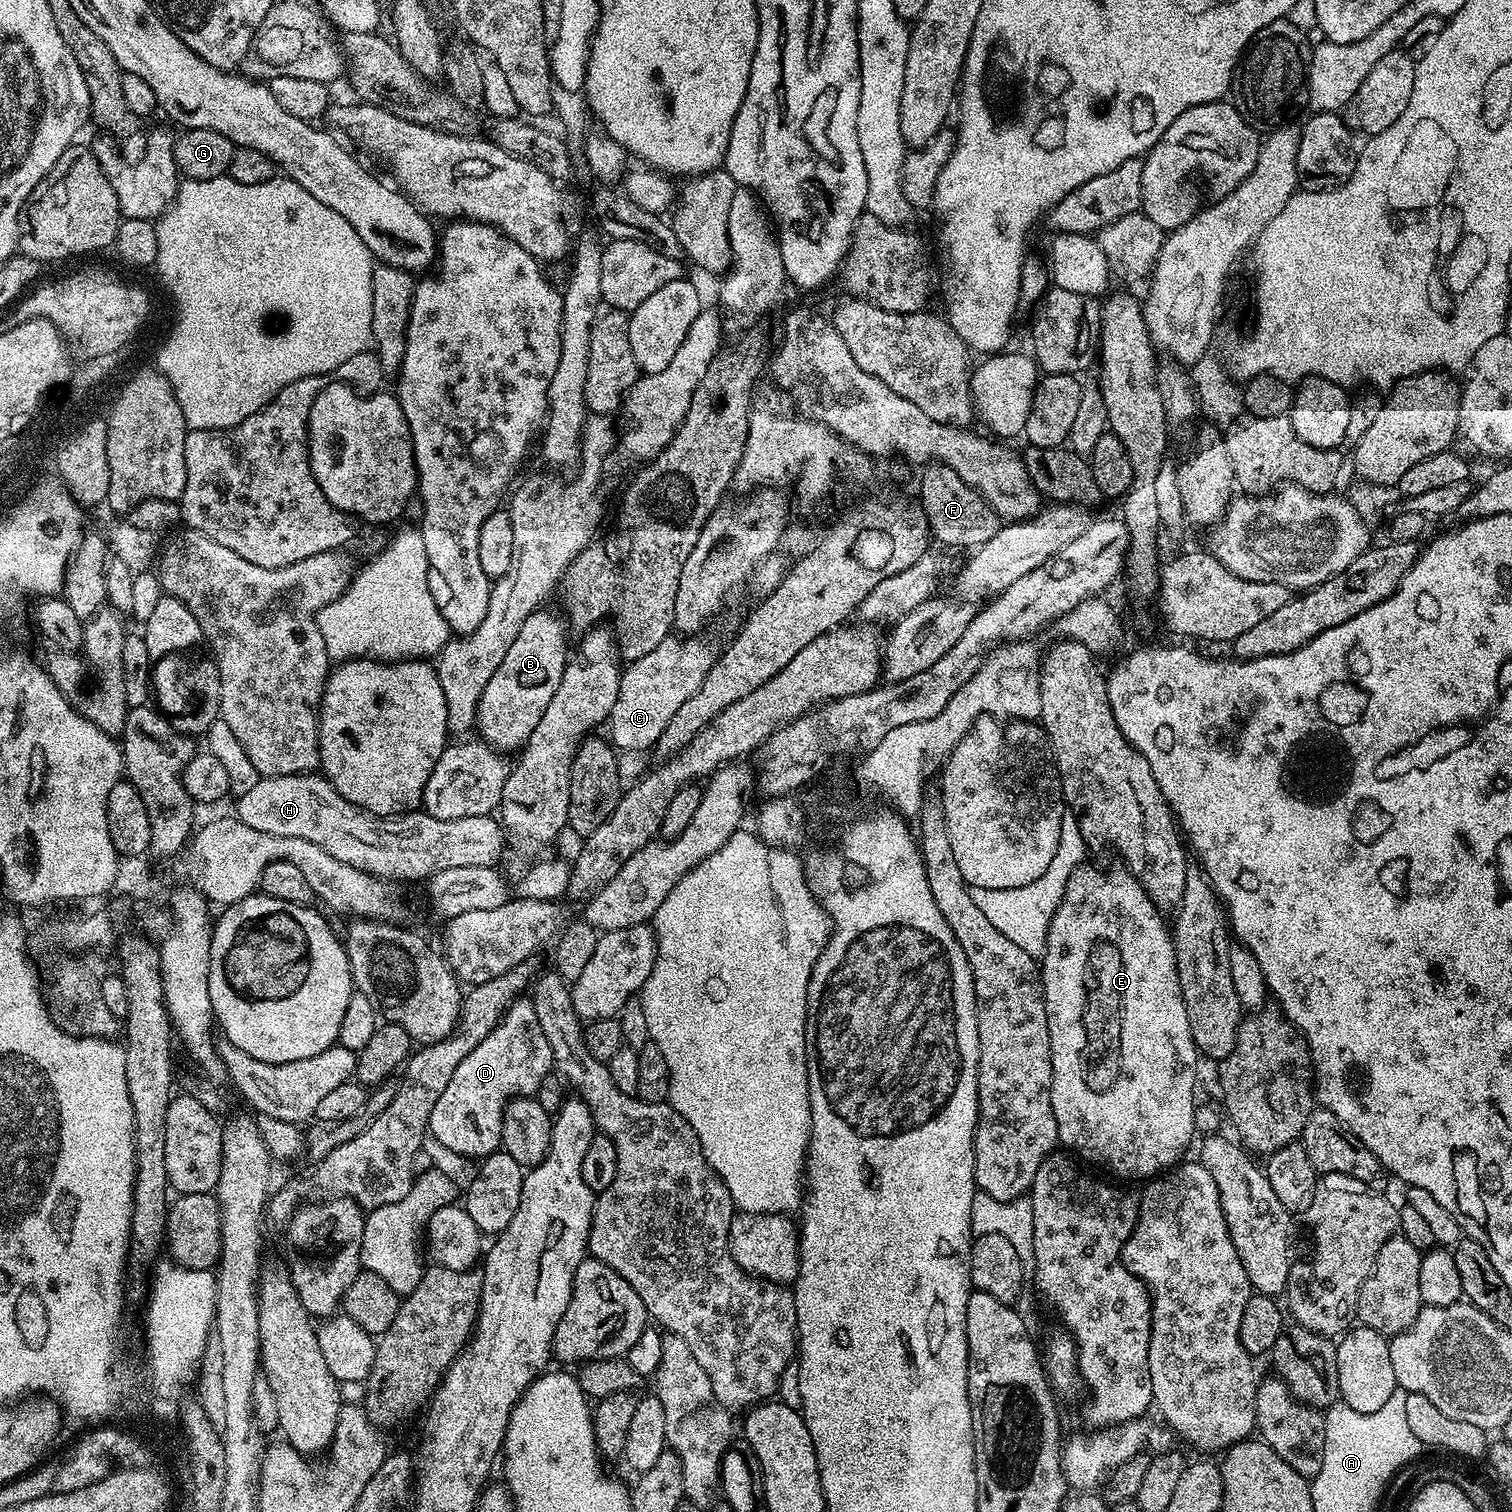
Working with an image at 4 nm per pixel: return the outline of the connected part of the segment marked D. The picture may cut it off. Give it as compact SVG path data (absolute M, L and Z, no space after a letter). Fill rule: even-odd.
M521 998L508 1007L508 1013L500 1020L500 1025L462 1062L458 1062L458 1070L450 1082L446 1082L446 1090L438 1098L434 1110L428 1119L428 1132L446 1148L457 1152L460 1156L476 1156L483 1158L501 1147L503 1138L503 1122L505 1108L515 1097L531 1097L542 1085L542 1080L553 1071L552 1051L550 1042L546 1042L546 1034L542 1032L542 1025L538 1022L536 1005L531 999Z

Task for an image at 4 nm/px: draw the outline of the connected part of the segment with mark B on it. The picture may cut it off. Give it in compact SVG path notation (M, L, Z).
M544 611L532 612L530 618L522 622L514 646L510 646L506 658L502 658L502 666L494 670L494 678L486 682L486 690L482 690L482 698L476 707L479 735L485 744L504 754L523 749L530 734L534 734L534 726L542 722L542 714L546 714L546 706L550 706L550 698L554 698L554 690L558 690L558 682L564 677L564 665L569 655L564 645L566 624L559 615L556 617L554 613Z

